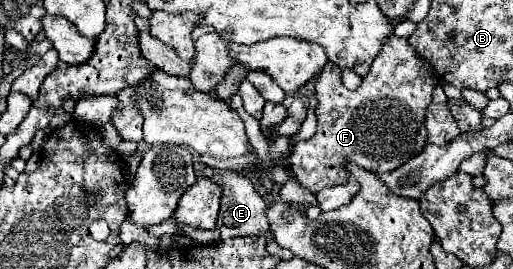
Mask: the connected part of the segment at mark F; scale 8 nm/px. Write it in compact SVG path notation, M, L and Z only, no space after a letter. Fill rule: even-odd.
M396 35L386 41L356 91L348 91L340 81L338 65L328 63L316 81L318 131L308 143L296 143L290 155L290 167L298 181L318 193L324 187L346 183L344 161L374 173L388 173L404 165L426 145L424 111L432 101L434 85L438 85L438 75L430 63L418 57L406 39ZM412 73L414 83L410 79Z

